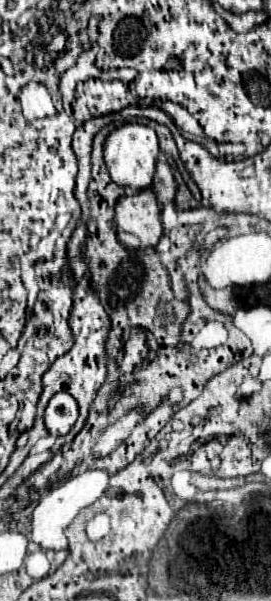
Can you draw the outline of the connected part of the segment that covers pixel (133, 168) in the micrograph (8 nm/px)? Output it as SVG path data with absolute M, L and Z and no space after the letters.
M125 124L117 130L113 130L103 148L105 164L111 174L111 180L117 182L119 186L127 186L131 190L143 190L151 184L153 174L155 174L155 160L159 154L159 142L157 134L153 128L143 126L143 124Z

